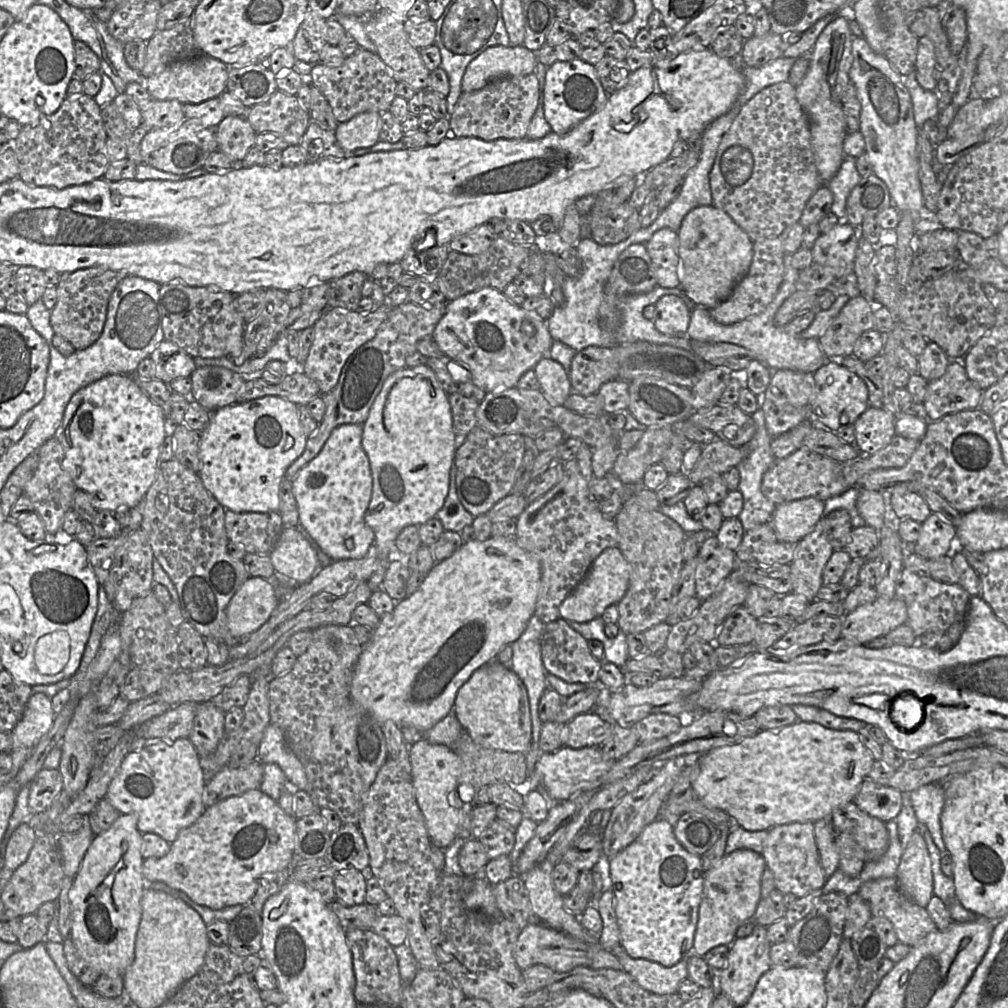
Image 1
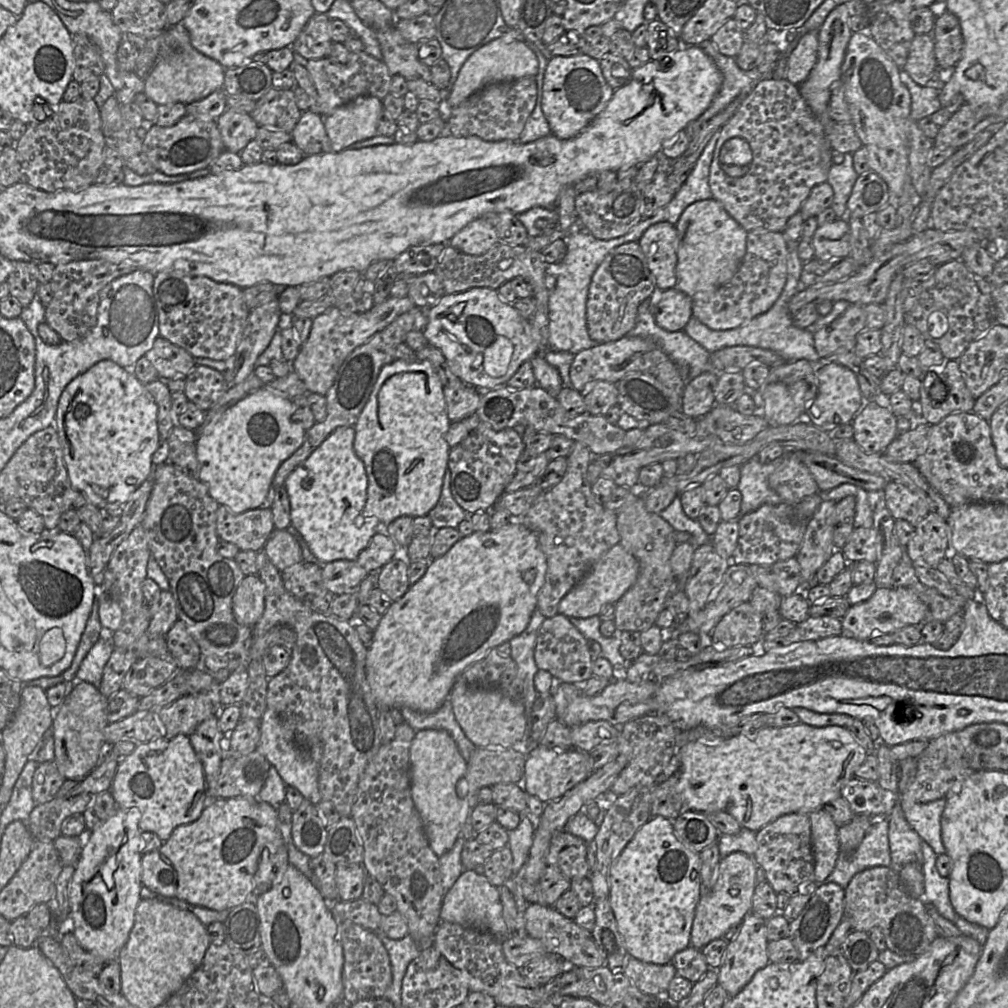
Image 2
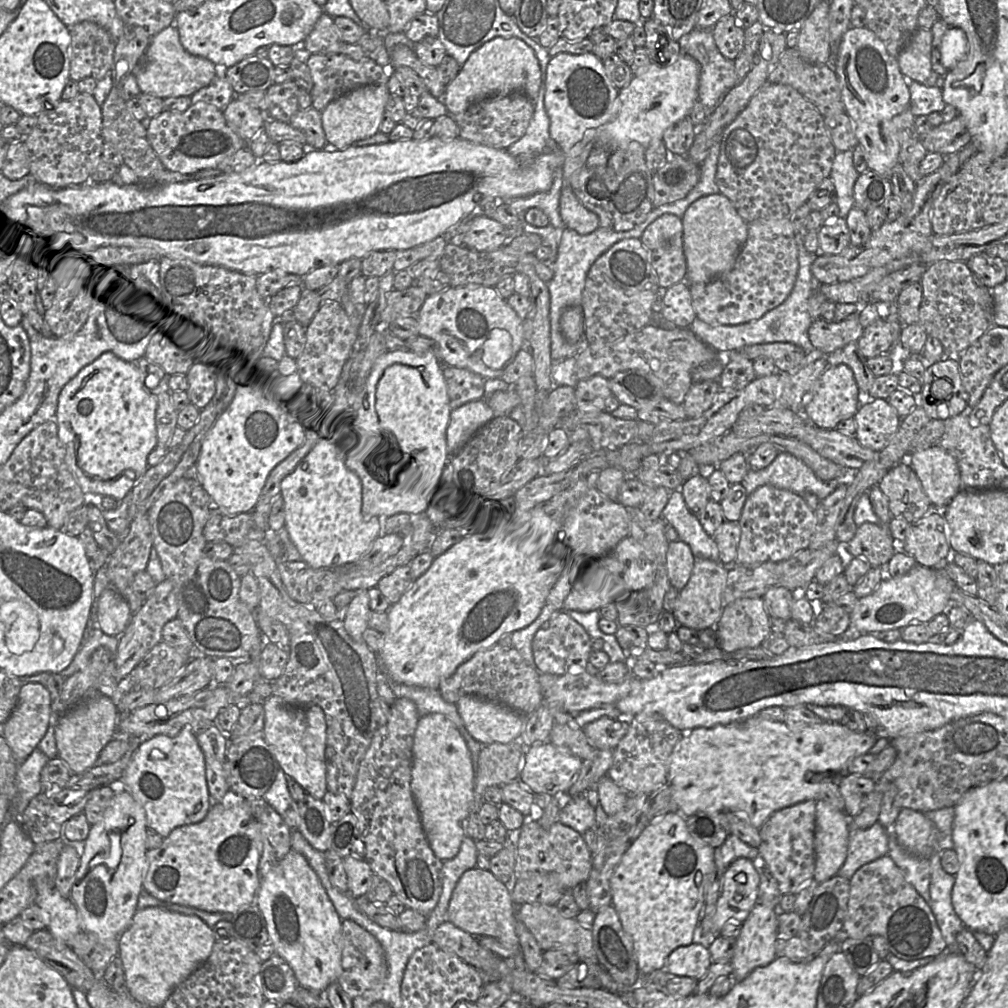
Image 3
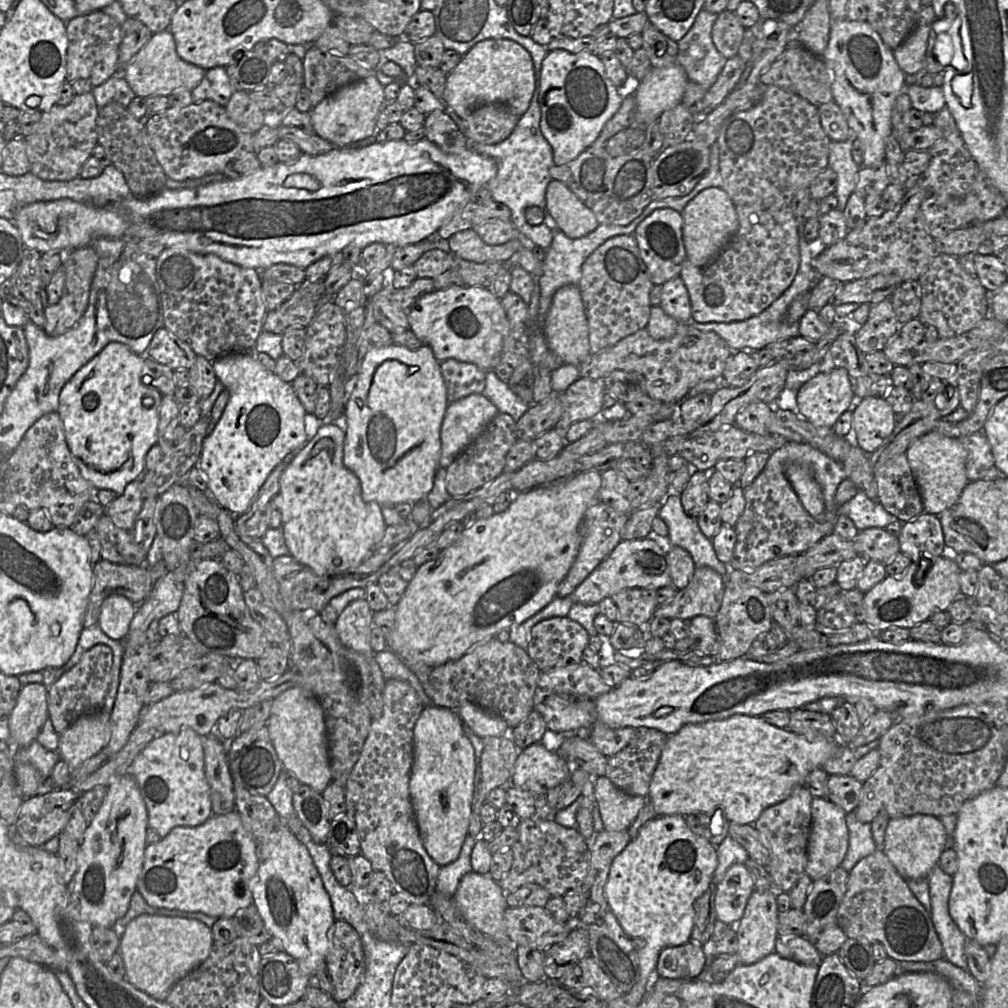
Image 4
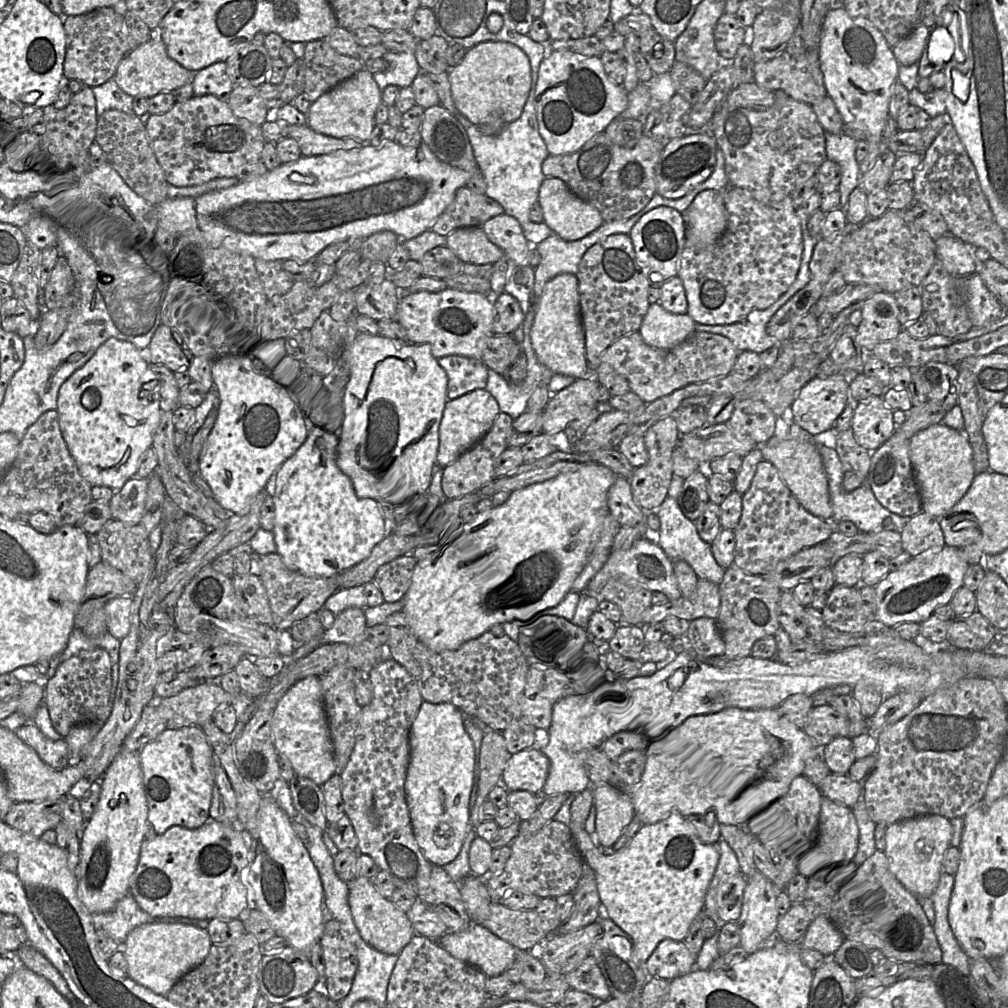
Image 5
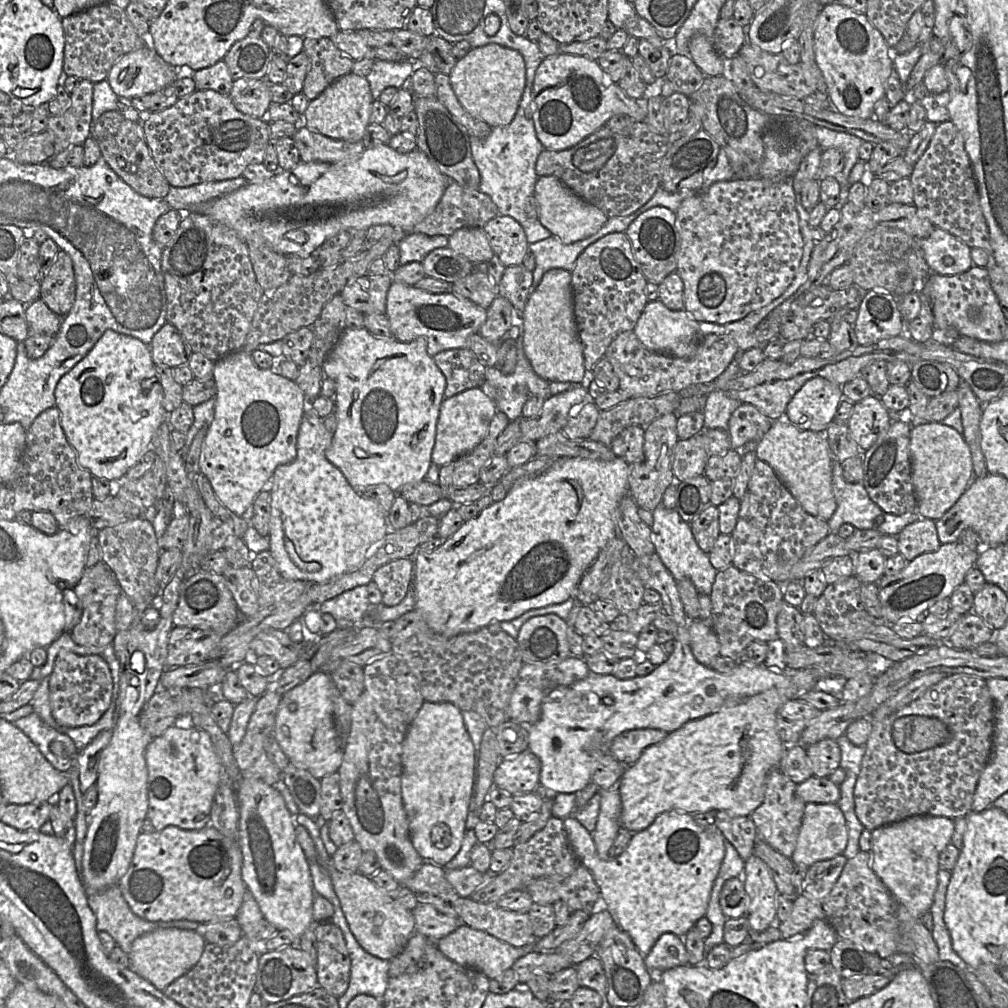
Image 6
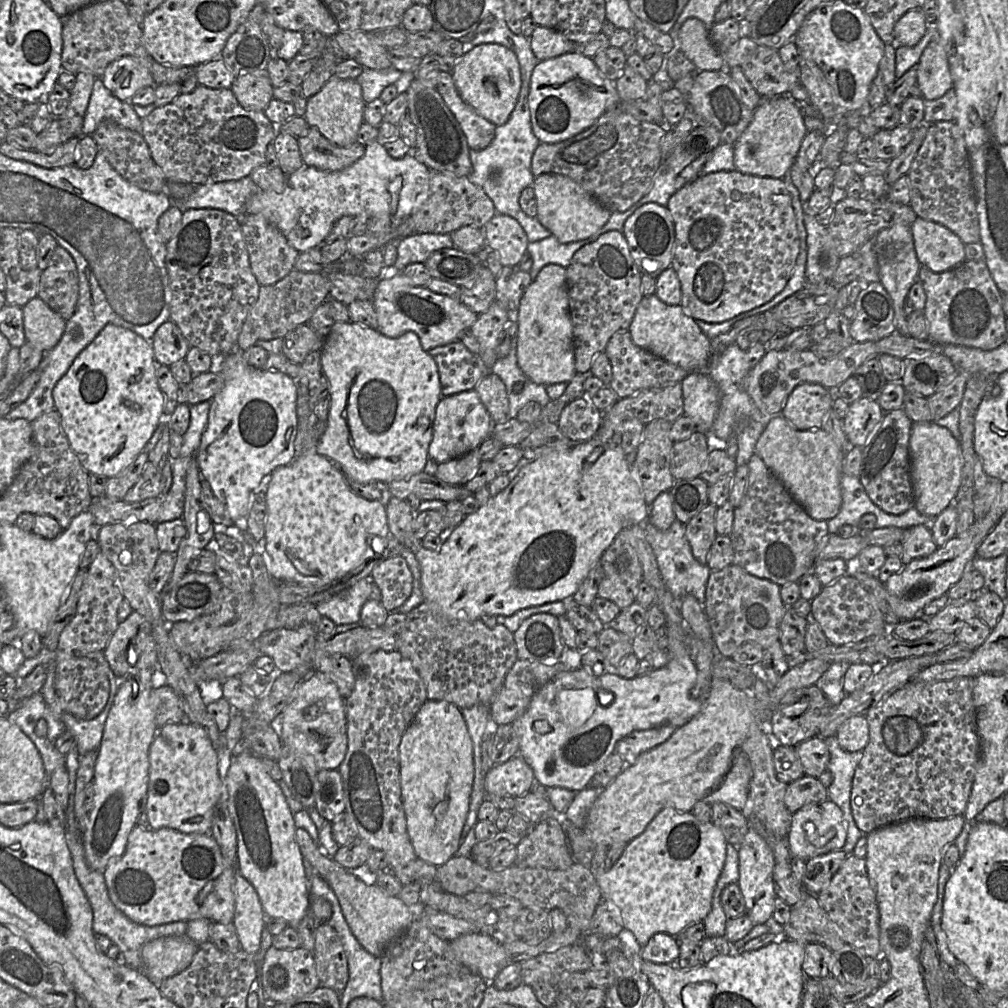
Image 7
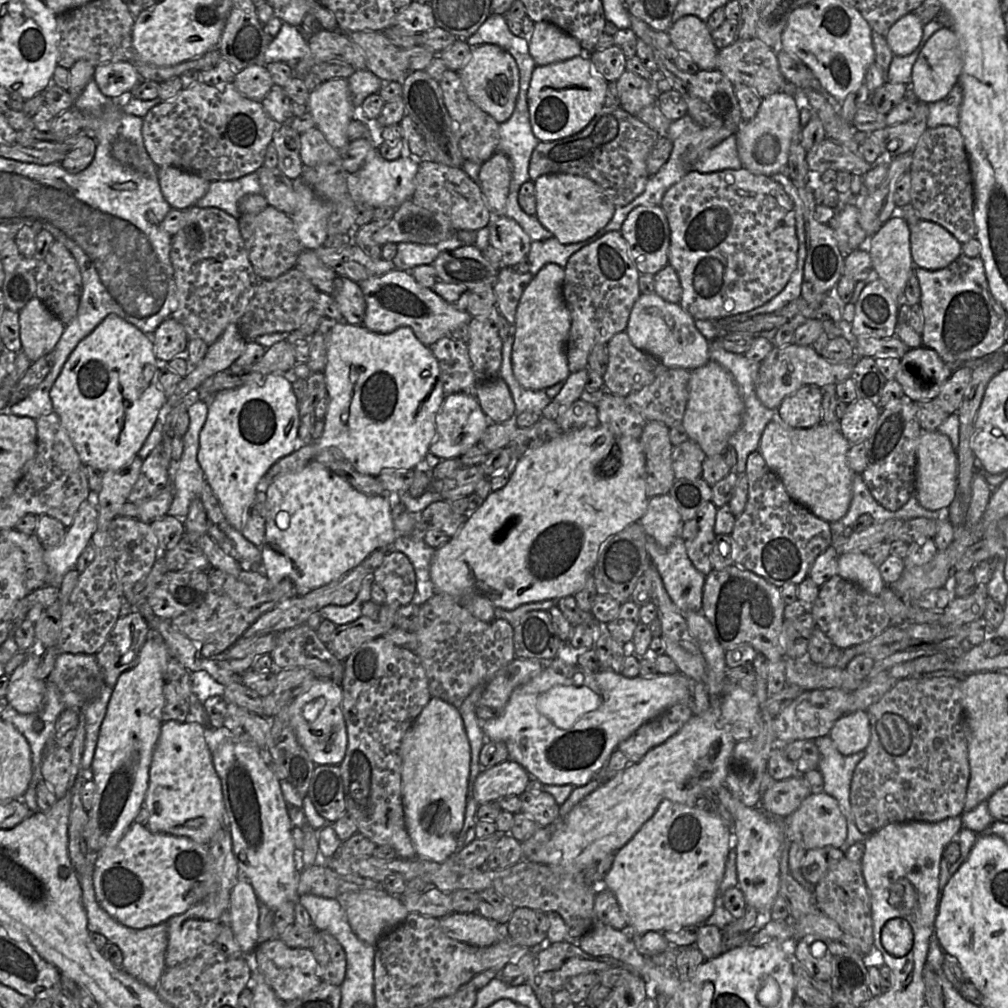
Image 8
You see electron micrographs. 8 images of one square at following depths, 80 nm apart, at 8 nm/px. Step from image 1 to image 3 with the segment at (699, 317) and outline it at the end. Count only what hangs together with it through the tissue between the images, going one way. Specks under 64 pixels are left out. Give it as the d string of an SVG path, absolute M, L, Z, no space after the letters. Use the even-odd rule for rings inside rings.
M796 232L795 240L798 250L798 273L795 284L787 298L776 308L764 314L761 318L744 324L732 326L709 325L699 318L688 327L702 342L711 346L717 352L738 352L744 347L756 344L784 342L801 347L806 353L814 347L808 336L809 327L813 321L807 311L808 299L815 288L815 281L811 272L811 266L815 254L809 253L804 246L806 232Z

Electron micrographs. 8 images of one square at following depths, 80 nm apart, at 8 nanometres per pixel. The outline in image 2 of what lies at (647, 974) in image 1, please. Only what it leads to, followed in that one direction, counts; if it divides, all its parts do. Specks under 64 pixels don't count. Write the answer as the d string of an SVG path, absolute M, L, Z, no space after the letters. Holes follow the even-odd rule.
M628 957L623 973L642 993L665 996L676 969L671 963L658 965Z

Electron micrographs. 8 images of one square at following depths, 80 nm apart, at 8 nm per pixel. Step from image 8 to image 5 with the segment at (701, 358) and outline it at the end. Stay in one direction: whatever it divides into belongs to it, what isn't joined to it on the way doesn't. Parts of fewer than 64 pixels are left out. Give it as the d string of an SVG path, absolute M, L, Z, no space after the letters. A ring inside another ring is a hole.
M651 303L638 332L650 346L672 349L695 331L696 322L688 314L673 314L660 303Z

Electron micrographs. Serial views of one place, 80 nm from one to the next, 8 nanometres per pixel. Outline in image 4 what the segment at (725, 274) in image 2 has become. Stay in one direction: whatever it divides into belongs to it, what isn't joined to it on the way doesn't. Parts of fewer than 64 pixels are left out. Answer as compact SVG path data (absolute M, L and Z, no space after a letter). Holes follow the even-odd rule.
M722 188L701 191L686 205L682 217L686 258L700 268L708 266L723 252L739 228L735 205Z

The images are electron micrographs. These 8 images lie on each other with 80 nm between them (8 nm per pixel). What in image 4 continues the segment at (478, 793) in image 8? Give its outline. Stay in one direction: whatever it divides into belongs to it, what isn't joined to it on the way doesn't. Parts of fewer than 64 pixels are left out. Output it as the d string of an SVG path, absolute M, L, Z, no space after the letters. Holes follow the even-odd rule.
M541 742L531 744L519 753L510 784L533 794L547 794L548 790L561 785L570 775L572 767L557 751L547 750Z

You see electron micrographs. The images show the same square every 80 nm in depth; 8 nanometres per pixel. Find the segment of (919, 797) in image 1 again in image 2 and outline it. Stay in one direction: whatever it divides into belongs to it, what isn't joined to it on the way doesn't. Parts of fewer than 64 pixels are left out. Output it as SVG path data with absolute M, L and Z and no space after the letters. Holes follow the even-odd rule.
M908 792L899 796L899 805L910 826L920 838L929 844L937 855L946 853L941 835L941 816L945 809L946 798L929 803L918 803L908 799Z

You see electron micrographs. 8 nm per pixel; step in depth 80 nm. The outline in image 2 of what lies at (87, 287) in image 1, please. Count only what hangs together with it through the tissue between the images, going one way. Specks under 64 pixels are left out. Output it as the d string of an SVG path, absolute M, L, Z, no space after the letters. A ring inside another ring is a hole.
M77 260L55 267L50 282L54 297L46 307L45 320L63 341L85 338L97 323L102 289L114 279L137 270L133 265L119 265L105 260Z

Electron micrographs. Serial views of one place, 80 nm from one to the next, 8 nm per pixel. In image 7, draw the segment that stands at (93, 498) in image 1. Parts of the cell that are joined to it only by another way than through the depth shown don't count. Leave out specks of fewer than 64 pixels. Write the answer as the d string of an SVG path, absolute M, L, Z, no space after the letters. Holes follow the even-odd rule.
M110 323L107 324L95 339L76 357L66 374L55 385L52 393L55 409L61 415L62 427L67 435L71 448L77 454L82 466L89 473L102 475L106 478L119 475L143 452L158 425L166 419L164 418L164 397L156 377L158 365L162 364L158 363L155 359L154 350L150 341L145 340L132 330Z

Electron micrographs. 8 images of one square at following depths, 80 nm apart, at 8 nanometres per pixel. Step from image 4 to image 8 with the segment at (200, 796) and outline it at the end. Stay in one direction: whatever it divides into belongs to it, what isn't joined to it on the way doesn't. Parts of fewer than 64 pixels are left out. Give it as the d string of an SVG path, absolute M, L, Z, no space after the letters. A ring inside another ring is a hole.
M197 722L162 723L152 754L144 807L149 812L148 830L151 832L188 837L208 845L215 833L226 826L226 808L204 729Z

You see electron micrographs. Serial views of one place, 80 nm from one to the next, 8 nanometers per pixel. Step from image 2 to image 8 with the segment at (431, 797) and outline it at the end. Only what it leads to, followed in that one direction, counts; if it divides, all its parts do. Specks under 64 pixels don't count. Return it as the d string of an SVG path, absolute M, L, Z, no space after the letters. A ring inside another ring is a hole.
M431 697L400 745L402 805L416 857L444 862L456 852L467 804L471 748L459 708Z

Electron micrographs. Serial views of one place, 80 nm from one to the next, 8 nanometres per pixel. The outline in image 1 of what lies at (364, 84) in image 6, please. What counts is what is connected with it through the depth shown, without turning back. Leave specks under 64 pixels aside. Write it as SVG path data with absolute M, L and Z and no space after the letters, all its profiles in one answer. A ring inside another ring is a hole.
M366 111L340 122L334 131L339 146L346 152L368 147L379 140L380 112Z

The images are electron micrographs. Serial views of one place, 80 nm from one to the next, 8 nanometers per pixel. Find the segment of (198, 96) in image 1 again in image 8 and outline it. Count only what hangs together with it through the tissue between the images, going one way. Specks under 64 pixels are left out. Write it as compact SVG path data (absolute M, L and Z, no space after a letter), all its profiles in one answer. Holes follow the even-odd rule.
M118 61L95 67L93 80L101 93L108 97L118 97L131 91L143 80L137 70L128 62Z

